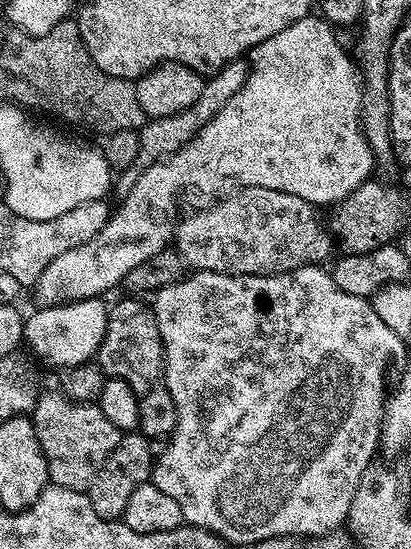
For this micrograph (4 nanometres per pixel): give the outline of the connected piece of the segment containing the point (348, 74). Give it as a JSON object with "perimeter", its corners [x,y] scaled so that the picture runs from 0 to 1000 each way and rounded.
{"perimeter":[[[747,29],[618,86],[618,113],[608,137],[594,146],[594,160],[584,160],[448,270],[389,295],[372,295],[338,315],[331,335],[321,335],[297,370],[270,388],[258,413],[224,430],[214,444],[156,459],[156,466],[141,466],[107,488],[78,523],[90,556],[146,557],[207,543],[246,545],[275,521],[294,523],[321,488],[350,481],[350,474],[380,466],[380,459],[406,454],[426,439],[428,406],[438,397],[433,353],[453,344],[560,350],[591,339],[672,342],[730,357],[730,364],[757,368],[766,379],[803,379],[866,350],[876,335],[903,330],[908,317],[900,315],[915,310],[915,297],[881,239],[886,151],[864,107],[842,100],[813,60],[815,49],[791,33]]]}

